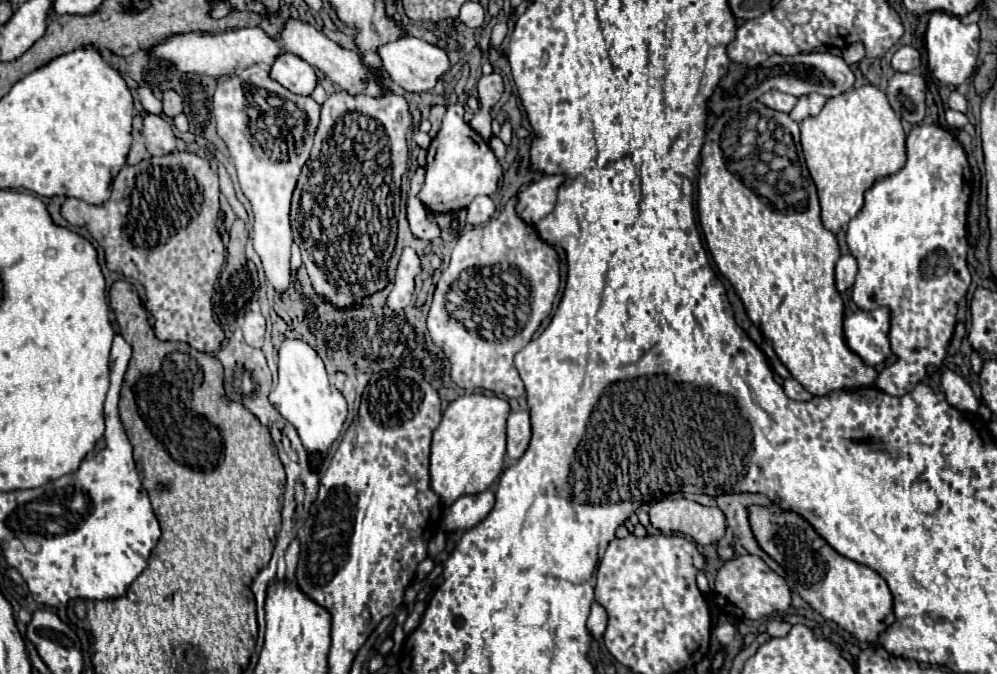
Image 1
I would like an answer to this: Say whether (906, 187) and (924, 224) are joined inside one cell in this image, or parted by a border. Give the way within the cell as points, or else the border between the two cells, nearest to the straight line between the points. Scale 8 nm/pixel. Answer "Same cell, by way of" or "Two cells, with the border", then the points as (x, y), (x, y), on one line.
Same cell, by way of (925, 207)

